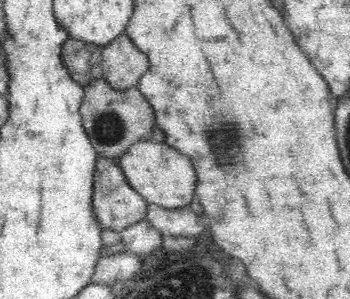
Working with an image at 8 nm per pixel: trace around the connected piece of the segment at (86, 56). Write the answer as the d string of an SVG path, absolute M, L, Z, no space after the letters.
M127 34L117 36L107 46L95 46L82 40L69 37L62 46L62 63L69 71L71 78L85 87L93 80L102 78L106 80L117 92L129 90L138 86L141 76L149 70L148 56L143 54L128 37Z

